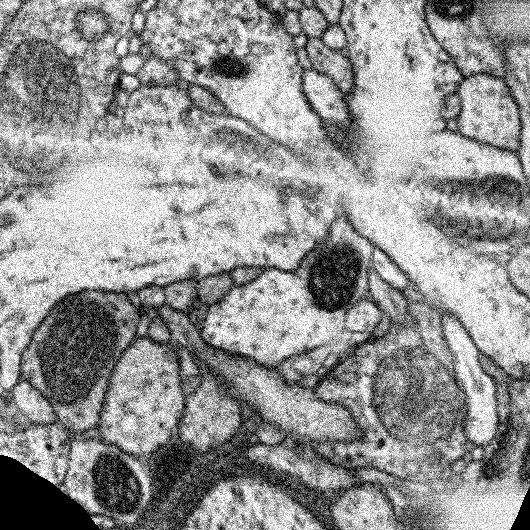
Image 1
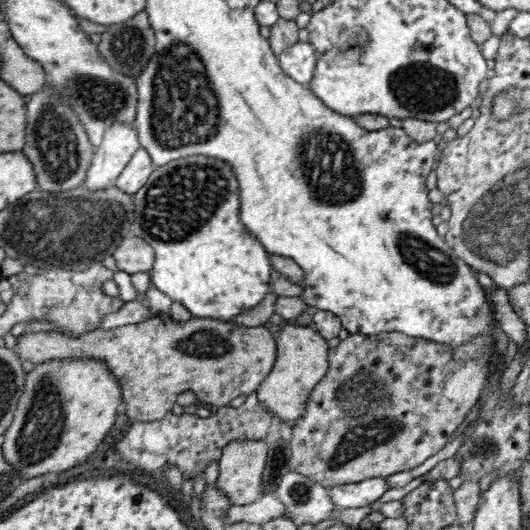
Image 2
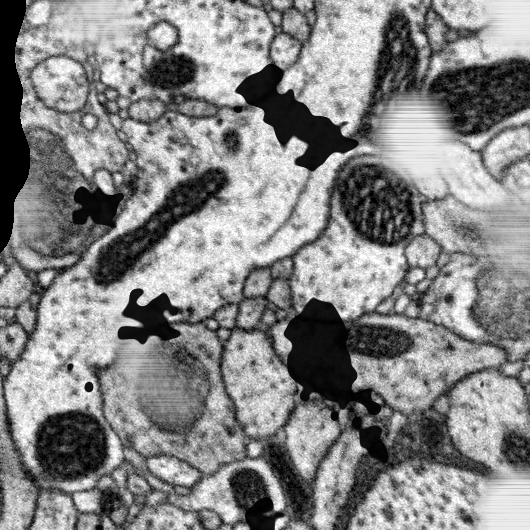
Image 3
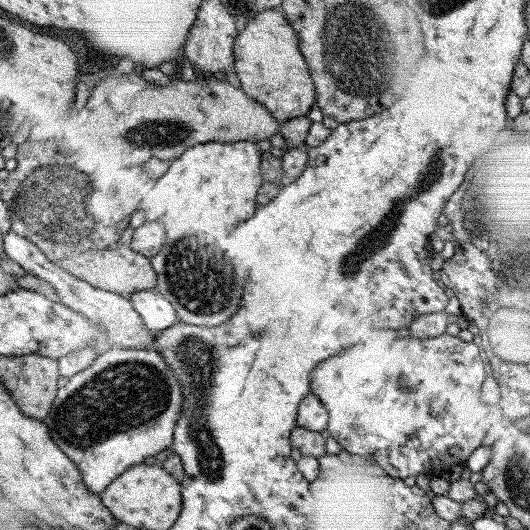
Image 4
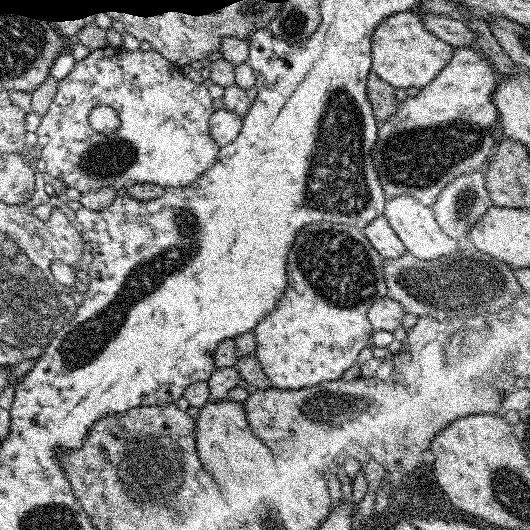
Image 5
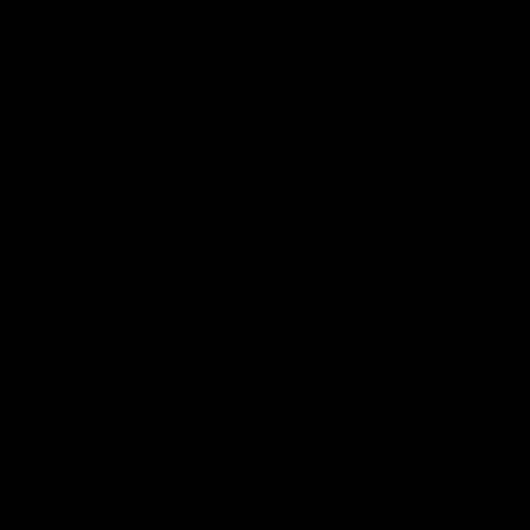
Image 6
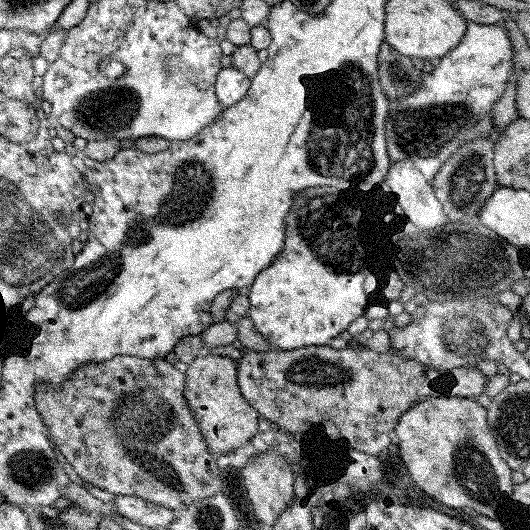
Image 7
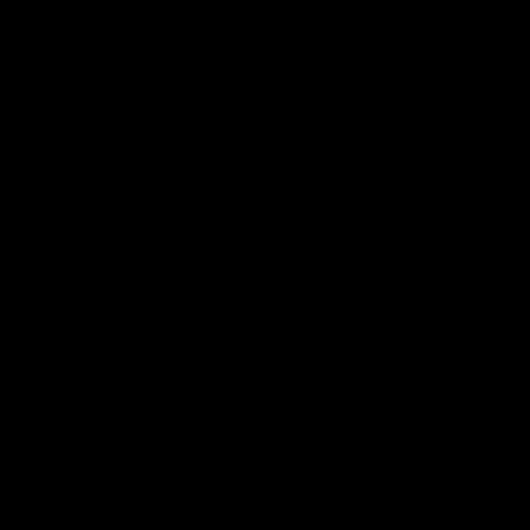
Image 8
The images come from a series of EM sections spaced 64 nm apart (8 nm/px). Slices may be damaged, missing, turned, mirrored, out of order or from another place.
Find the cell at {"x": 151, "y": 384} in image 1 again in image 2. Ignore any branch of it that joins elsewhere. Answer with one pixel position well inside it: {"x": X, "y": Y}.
{"x": 301, "y": 356}

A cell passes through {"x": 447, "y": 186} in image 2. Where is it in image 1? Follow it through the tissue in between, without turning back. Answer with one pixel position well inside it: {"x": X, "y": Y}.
{"x": 47, "y": 83}

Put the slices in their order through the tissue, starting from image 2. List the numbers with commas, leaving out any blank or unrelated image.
2, 7, 5, 3, 4, 1

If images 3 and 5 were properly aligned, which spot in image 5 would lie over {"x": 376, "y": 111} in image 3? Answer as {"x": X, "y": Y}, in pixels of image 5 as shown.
{"x": 325, "y": 177}

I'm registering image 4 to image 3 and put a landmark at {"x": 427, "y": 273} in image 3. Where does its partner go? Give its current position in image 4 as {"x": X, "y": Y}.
{"x": 138, "y": 217}

